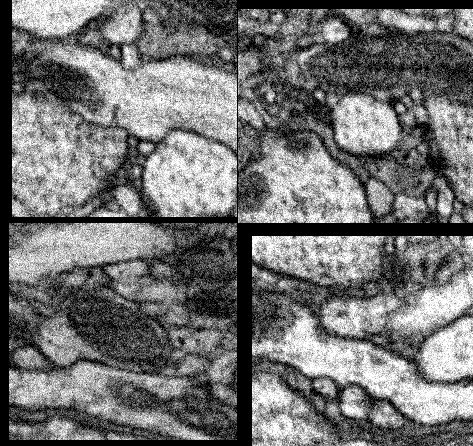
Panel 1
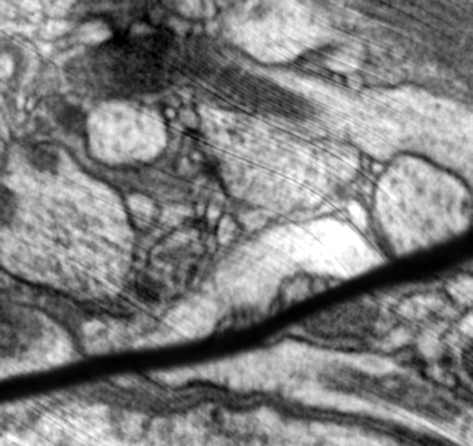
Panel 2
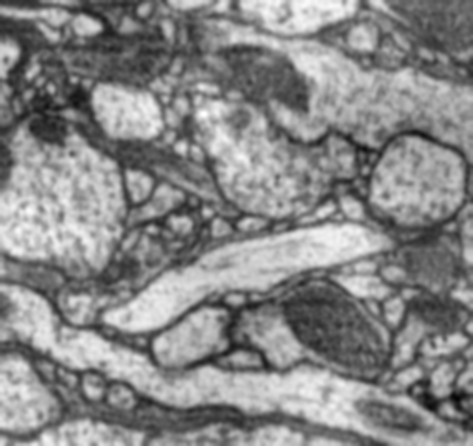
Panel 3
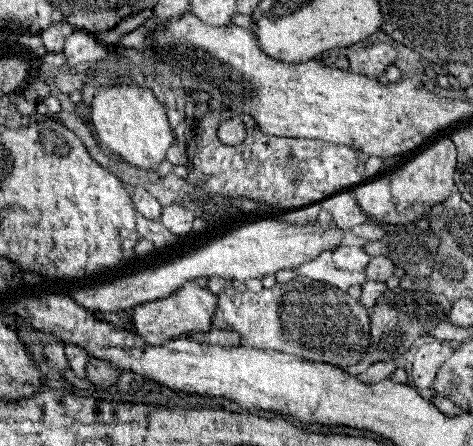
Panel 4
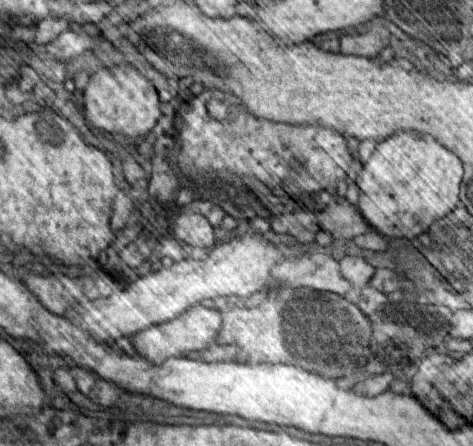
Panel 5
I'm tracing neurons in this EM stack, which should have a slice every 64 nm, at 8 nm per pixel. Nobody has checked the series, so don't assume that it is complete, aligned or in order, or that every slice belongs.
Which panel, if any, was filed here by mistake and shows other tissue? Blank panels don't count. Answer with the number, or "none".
none

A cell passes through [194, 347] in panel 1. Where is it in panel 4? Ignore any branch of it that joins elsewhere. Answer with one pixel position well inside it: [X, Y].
[445, 331]

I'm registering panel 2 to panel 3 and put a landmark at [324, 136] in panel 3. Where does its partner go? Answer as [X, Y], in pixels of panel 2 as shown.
[326, 137]

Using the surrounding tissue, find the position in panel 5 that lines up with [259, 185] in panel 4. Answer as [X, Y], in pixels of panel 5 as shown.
[252, 168]

